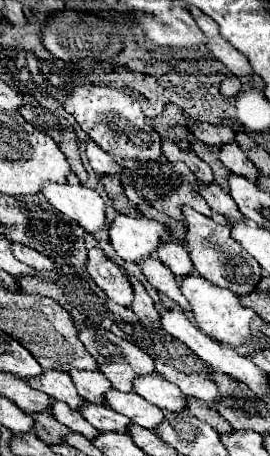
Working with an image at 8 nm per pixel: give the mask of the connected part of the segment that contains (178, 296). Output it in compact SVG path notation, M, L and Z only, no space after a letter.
M147 257L145 261L139 263L139 267L141 267L141 271L145 273L145 277L149 279L149 283L151 283L159 293L163 293L163 295L167 295L169 299L173 299L183 311L191 311L189 301L187 301L185 295L181 293L181 287L179 287L177 277L175 277L161 261L157 261L155 257L153 257L153 259Z

